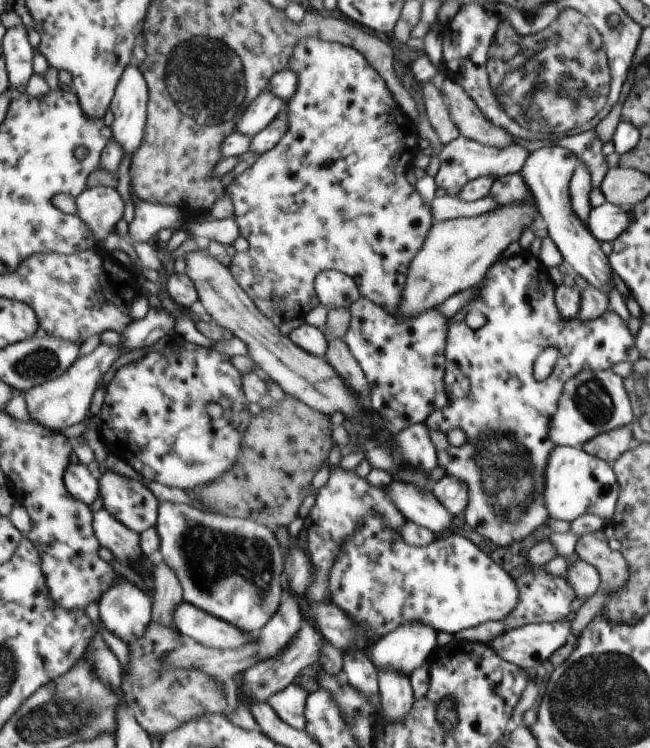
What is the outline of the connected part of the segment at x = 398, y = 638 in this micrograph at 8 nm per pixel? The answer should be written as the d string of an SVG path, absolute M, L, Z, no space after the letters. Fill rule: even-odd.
M401 622L401 625L397 626L397 629L394 629L392 633L385 634L377 640L377 643L373 645L372 655L369 656L369 659L372 660L374 668L393 670L393 672L410 676L415 668L426 663L434 653L439 645L436 636L437 632L431 626L425 626L425 624L419 624L419 622Z

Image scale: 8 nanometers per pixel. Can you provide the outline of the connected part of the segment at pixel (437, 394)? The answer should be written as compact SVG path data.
M359 298L348 307L351 321L343 343L367 378L367 406L384 421L383 428L391 435L407 426L424 423L435 410L447 406L443 386L445 358L443 346L447 336L447 320L439 310L429 308L417 318L393 318L383 307Z

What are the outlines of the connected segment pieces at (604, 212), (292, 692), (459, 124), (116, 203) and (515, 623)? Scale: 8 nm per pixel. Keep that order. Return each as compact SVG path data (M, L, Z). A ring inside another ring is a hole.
M605 202L591 207L587 216L588 232L599 242L616 240L629 224L629 213L619 206Z
M292 683L267 698L265 703L281 722L285 722L295 730L304 731L304 702L307 696L308 693L305 690Z
M445 78L441 84L441 92L449 119L460 136L493 148L505 148L515 144L515 138L507 130L493 126L485 118L459 84Z
M97 186L95 188L86 189L84 194L76 198L77 215L93 232L97 245L105 240L110 232L114 232L116 224L122 220L124 204L114 187Z
M526 566L515 572L517 587L520 588L520 601L517 607L509 614L509 618L503 618L505 630L518 628L532 623L553 623L561 621L569 614L569 604L575 599L575 592L569 590L571 586L561 577L550 576L539 566Z

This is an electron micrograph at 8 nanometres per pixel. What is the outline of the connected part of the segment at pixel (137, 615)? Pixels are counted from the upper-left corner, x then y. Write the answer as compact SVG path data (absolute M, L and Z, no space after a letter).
M121 577L101 594L101 626L129 646L149 626L150 605L149 596Z

